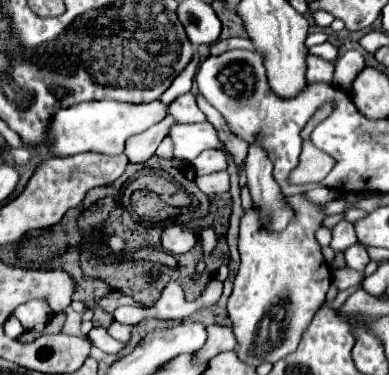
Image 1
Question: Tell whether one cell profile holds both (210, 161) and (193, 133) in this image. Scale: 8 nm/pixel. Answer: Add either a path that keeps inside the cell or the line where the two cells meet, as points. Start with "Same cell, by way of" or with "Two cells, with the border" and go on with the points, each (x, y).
Two cells, with the border (192, 163), (192, 160), (195, 160), (202, 152), (211, 149), (215, 151), (226, 150)

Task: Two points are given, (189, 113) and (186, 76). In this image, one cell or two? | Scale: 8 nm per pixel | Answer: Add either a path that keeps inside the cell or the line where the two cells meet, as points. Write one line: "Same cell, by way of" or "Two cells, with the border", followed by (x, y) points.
Two cells, with the border (168, 108), (177, 97), (183, 96), (185, 93), (191, 92)

